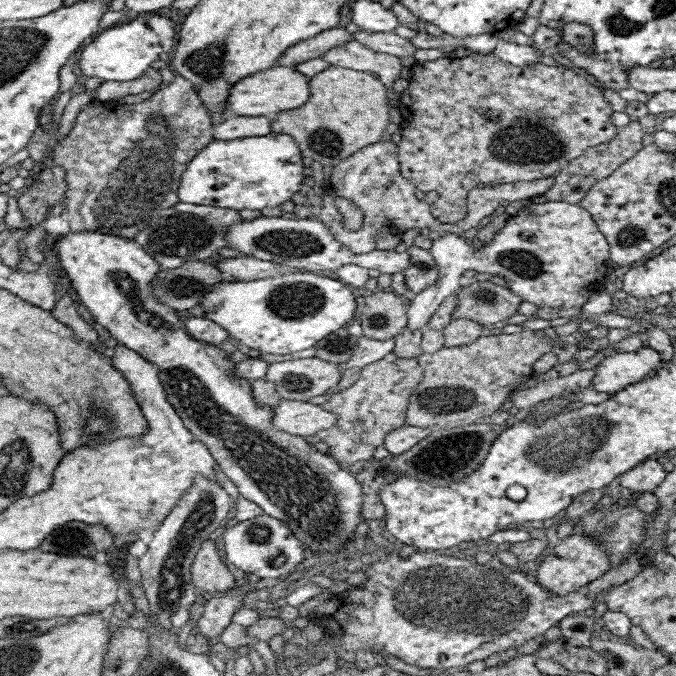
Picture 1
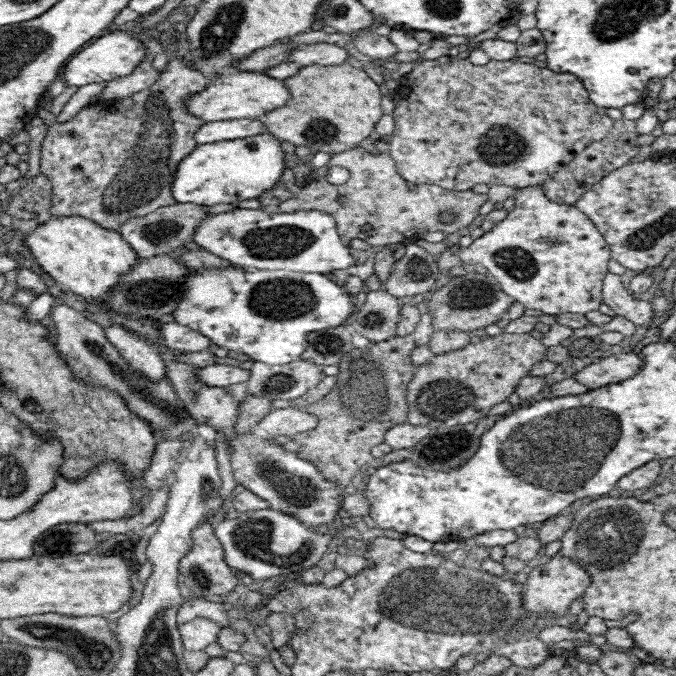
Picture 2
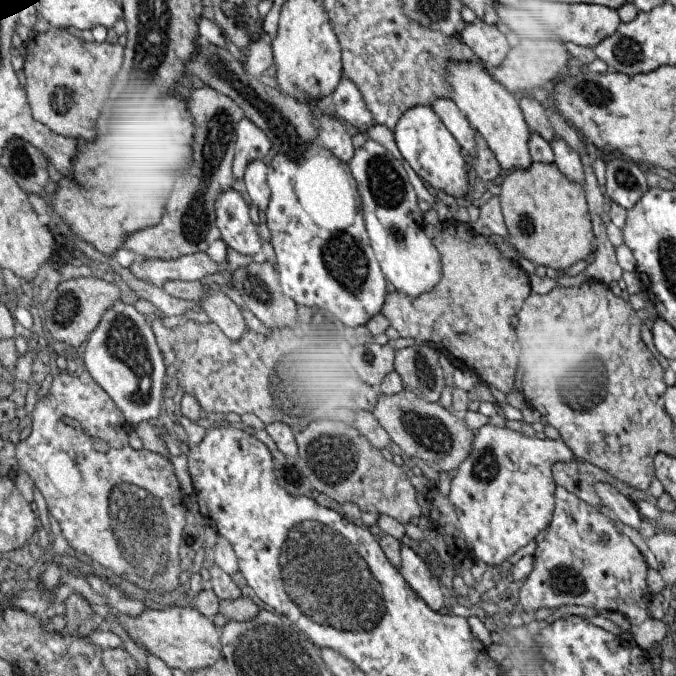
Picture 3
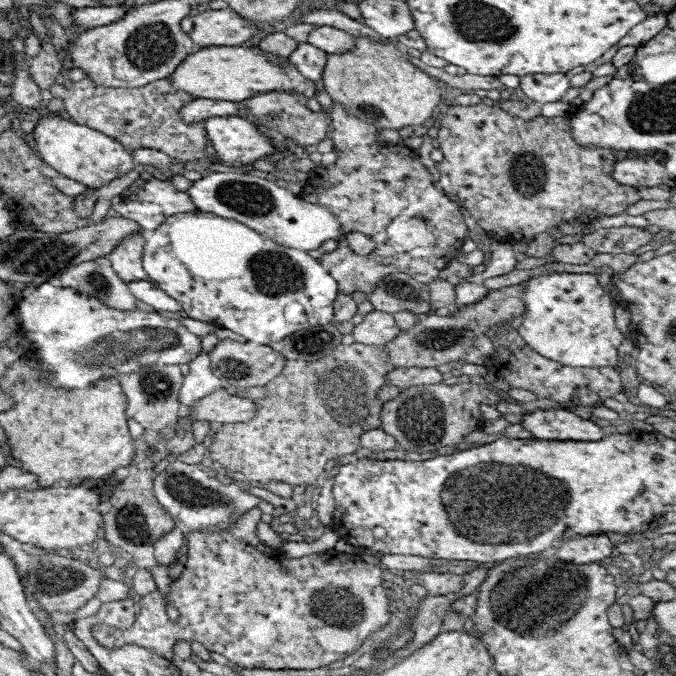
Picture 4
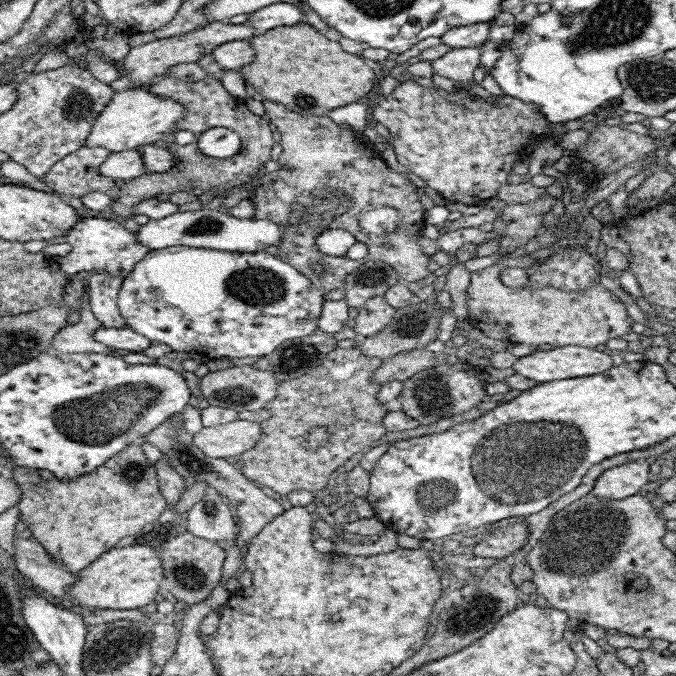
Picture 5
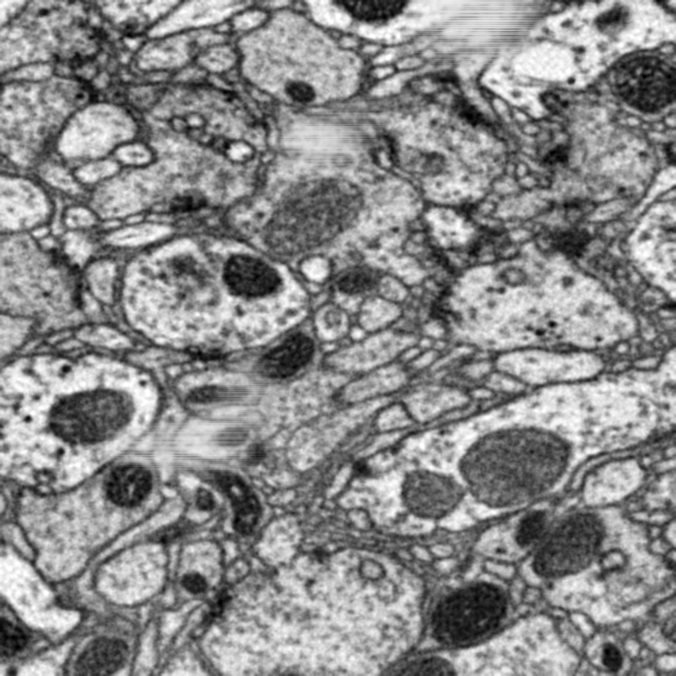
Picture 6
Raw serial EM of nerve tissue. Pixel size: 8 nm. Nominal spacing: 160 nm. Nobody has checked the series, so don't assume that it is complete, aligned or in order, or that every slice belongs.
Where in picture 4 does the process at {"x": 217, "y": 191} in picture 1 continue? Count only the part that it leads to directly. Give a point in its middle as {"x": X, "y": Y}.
{"x": 236, "y": 140}

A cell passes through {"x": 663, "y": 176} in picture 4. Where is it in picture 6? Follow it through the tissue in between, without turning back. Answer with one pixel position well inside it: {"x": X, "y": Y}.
{"x": 569, "y": 51}

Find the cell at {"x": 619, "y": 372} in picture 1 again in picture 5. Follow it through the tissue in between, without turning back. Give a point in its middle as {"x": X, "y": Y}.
{"x": 561, "y": 363}

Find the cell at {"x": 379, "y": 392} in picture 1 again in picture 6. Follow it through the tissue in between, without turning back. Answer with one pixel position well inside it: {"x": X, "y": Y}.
{"x": 284, "y": 406}

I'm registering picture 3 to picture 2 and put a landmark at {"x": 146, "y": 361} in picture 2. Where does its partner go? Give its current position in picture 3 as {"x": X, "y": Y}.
{"x": 233, "y": 175}

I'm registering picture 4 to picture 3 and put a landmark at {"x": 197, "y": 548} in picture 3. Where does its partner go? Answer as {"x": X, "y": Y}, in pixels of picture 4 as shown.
{"x": 404, "y": 582}

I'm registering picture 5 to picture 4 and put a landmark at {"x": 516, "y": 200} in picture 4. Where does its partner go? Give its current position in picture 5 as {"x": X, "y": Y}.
{"x": 475, "y": 159}

